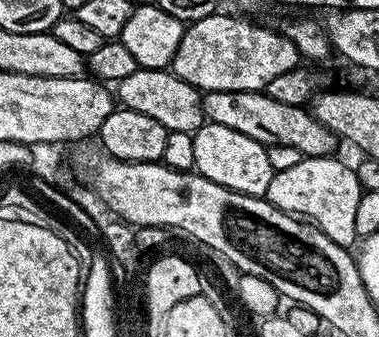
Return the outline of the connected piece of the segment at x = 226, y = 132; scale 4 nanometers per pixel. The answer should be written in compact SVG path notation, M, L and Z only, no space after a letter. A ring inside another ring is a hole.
M209 121L196 129L192 139L195 173L206 176L206 180L214 180L214 184L222 184L234 192L242 192L255 198L267 195L274 173L267 146L258 140L250 140L250 136L242 136L242 132L234 132L234 128L225 128L222 124Z

